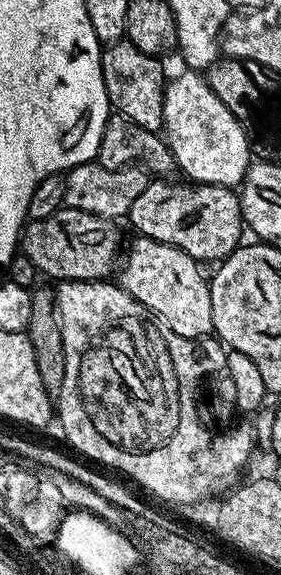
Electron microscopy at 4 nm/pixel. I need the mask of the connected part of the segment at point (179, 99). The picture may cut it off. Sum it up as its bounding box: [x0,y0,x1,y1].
[163,70,251,188]

